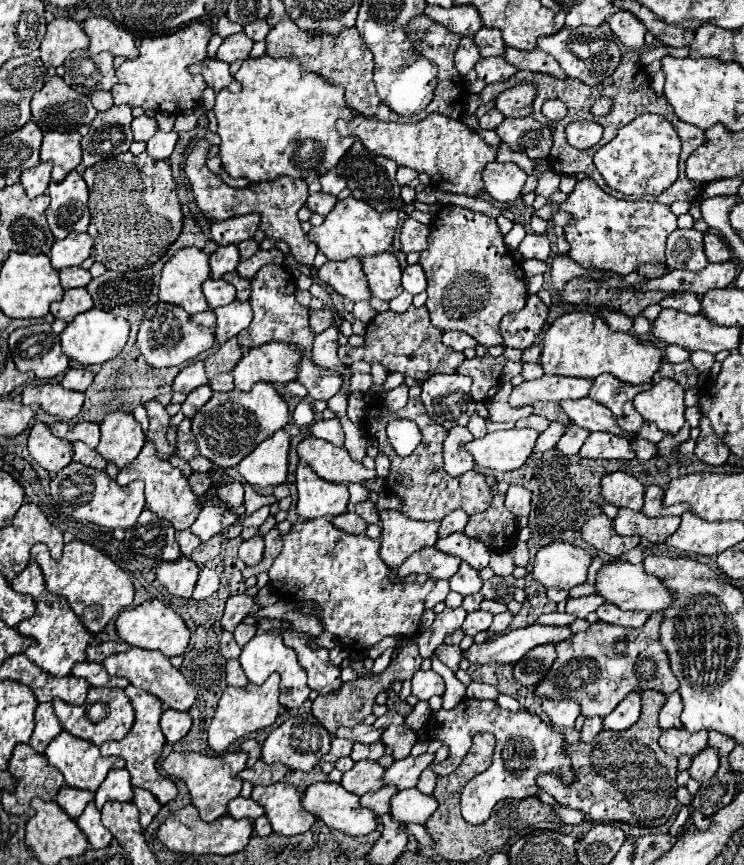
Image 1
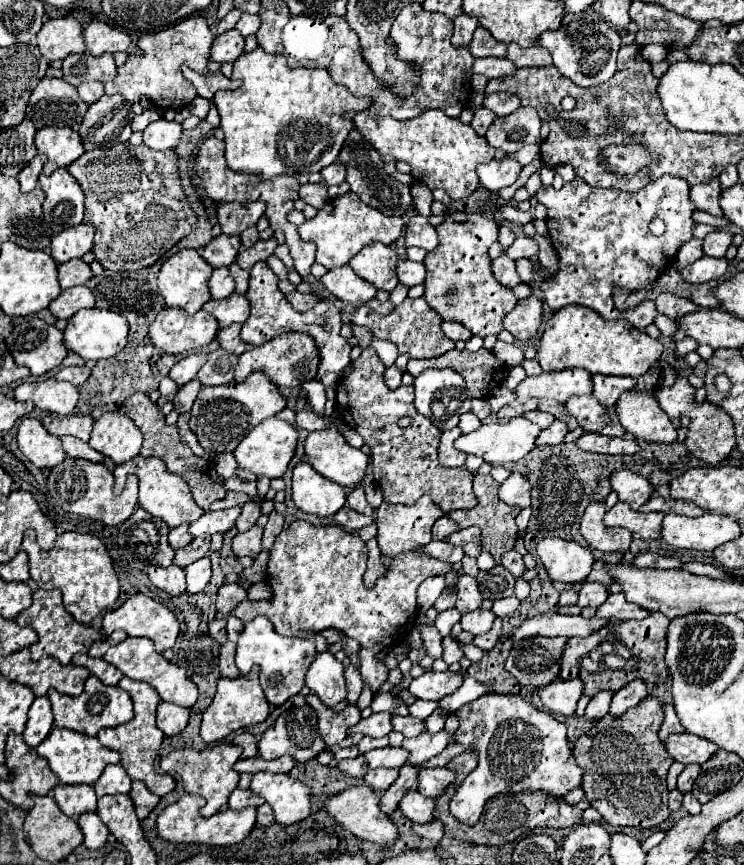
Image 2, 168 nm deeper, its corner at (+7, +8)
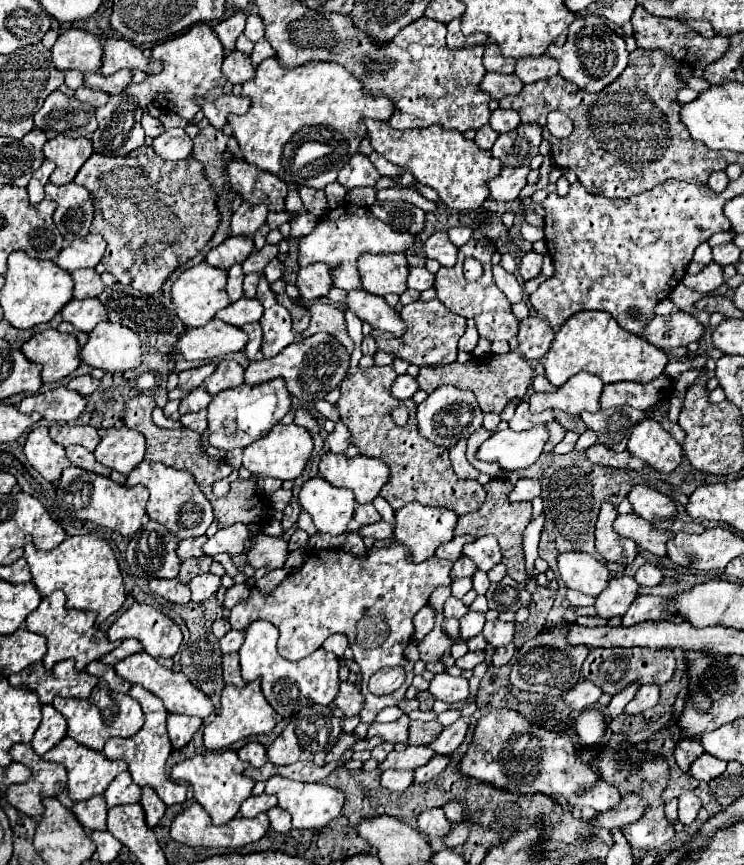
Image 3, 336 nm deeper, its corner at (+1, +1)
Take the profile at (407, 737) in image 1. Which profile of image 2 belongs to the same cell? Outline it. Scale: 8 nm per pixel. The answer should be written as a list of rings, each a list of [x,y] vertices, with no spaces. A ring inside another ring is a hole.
[[[392,716],[392,726],[394,726],[394,730],[402,732],[406,738],[414,738],[426,730],[424,722],[414,716]]]

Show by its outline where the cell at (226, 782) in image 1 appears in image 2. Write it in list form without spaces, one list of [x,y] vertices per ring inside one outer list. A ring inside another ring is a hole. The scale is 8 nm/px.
[[[216,744],[212,748],[206,750],[174,750],[172,754],[164,756],[160,760],[160,768],[162,772],[170,772],[170,774],[178,774],[184,782],[184,790],[188,794],[198,794],[206,798],[206,804],[200,808],[202,816],[212,816],[216,814],[226,802],[232,790],[236,790],[238,786],[238,772],[234,772],[234,762],[240,758],[242,750],[236,744]]]

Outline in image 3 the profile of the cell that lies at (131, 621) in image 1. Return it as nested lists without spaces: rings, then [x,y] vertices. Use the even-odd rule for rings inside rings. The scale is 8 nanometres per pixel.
[[[142,603],[126,609],[108,629],[110,641],[128,637],[138,639],[152,657],[174,657],[182,643],[180,627],[158,609]]]

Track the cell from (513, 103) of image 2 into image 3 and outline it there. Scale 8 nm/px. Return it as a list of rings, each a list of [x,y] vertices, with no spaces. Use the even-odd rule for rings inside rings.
[[[496,109],[494,113],[492,113],[492,117],[490,117],[490,125],[492,125],[492,129],[496,129],[498,133],[508,133],[508,131],[512,131],[516,125],[520,123],[520,117],[518,117],[518,113],[514,113],[512,109]]]

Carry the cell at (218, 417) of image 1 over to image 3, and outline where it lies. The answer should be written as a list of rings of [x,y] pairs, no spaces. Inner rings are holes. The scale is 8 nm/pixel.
[[[274,379],[262,385],[238,385],[234,389],[220,391],[208,405],[208,431],[210,445],[230,451],[236,447],[248,447],[250,443],[266,437],[270,429],[290,411],[290,393],[282,379]]]

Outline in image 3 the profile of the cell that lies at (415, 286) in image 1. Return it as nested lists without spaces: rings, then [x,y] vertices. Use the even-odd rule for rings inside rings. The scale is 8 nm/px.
[[[412,267],[408,275],[408,289],[426,291],[434,285],[434,275],[426,267]]]

